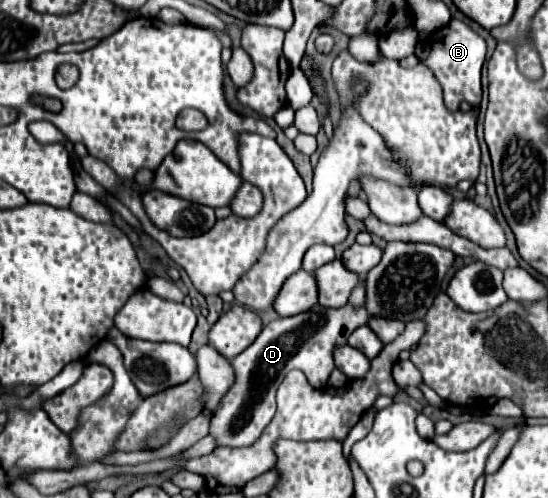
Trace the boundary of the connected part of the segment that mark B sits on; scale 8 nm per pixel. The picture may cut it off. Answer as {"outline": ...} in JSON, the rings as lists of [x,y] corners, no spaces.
{"outline":[[[451,20],[447,26],[443,26],[441,30],[433,32],[429,36],[429,50],[431,52],[427,54],[427,58],[421,60],[421,64],[425,64],[433,72],[437,82],[441,84],[445,106],[451,112],[459,110],[461,102],[479,106],[479,102],[481,102],[481,68],[485,62],[485,40],[477,32],[473,32],[465,22]]]}

